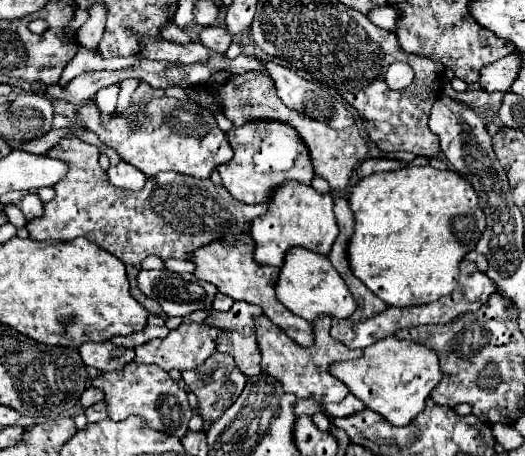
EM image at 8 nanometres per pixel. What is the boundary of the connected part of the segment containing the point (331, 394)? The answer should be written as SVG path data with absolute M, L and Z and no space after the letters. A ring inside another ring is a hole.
M265 314L263 318L257 320L257 340L263 356L261 360L263 372L277 378L283 384L283 390L289 394L295 394L299 400L315 400L319 404L329 404L329 402L341 402L349 394L349 388L341 380L331 376L329 368L341 360L361 358L363 350L351 350L341 342L333 340L329 336L329 328L331 328L329 324L331 324L329 318L317 318L317 322L313 322L315 346L303 348L303 346L297 346L297 342L293 342L279 326L273 326L273 322Z

